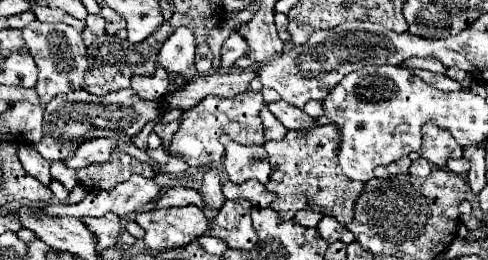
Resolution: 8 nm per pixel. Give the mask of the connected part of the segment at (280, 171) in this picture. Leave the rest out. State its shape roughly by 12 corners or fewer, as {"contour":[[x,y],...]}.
{"contour":[[336,125],[266,141],[270,205],[354,217],[364,183],[344,177]]}

